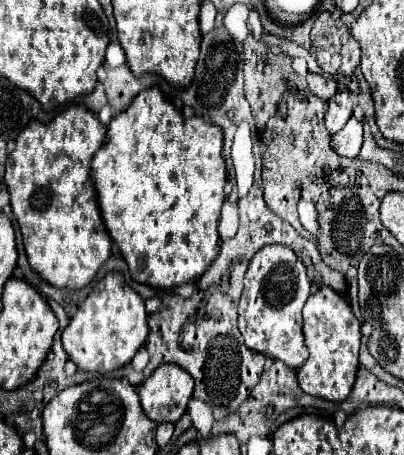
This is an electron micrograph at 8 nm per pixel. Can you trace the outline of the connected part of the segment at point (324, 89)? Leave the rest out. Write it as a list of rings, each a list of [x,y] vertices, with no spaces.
[[[308,72],[306,80],[308,80],[308,88],[310,88],[310,92],[312,92],[314,96],[322,98],[322,100],[328,100],[328,98],[332,98],[332,96],[336,94],[336,90],[338,90],[338,84],[336,84],[336,80],[332,80],[332,78],[326,78],[326,76],[322,76],[322,74]]]

